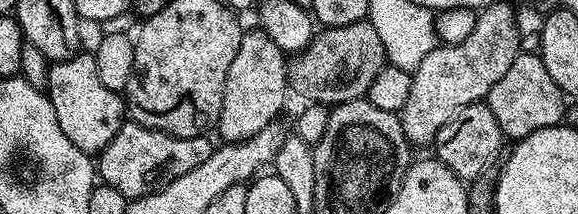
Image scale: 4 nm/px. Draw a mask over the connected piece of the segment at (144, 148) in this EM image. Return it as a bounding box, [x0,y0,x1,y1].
[99,120,215,198]

